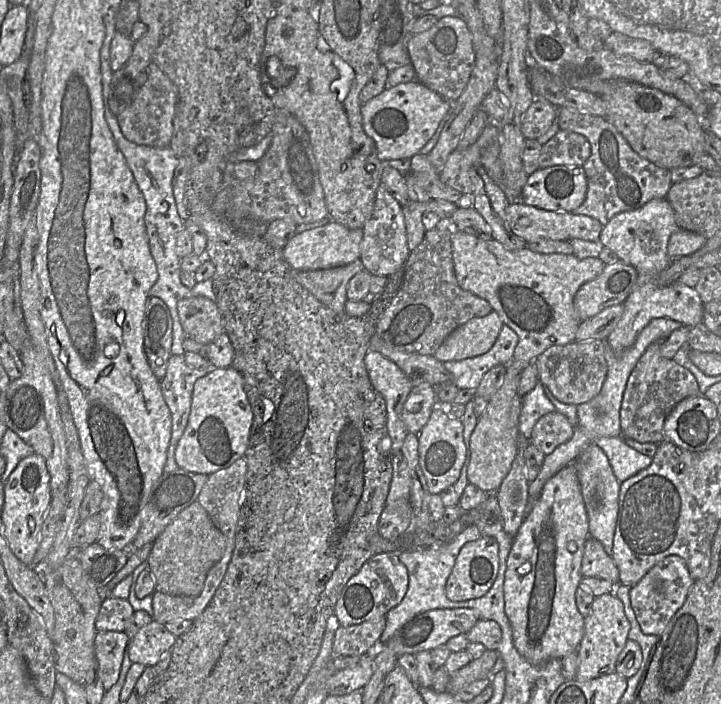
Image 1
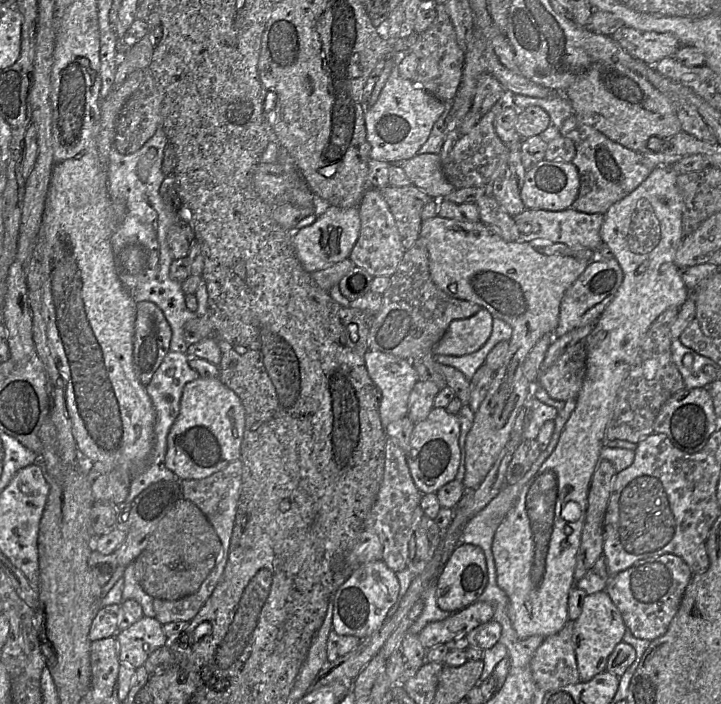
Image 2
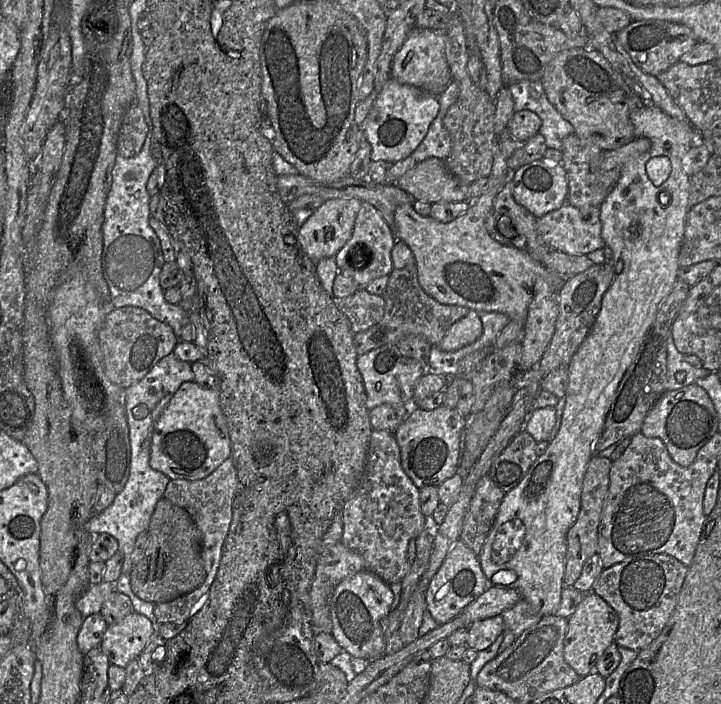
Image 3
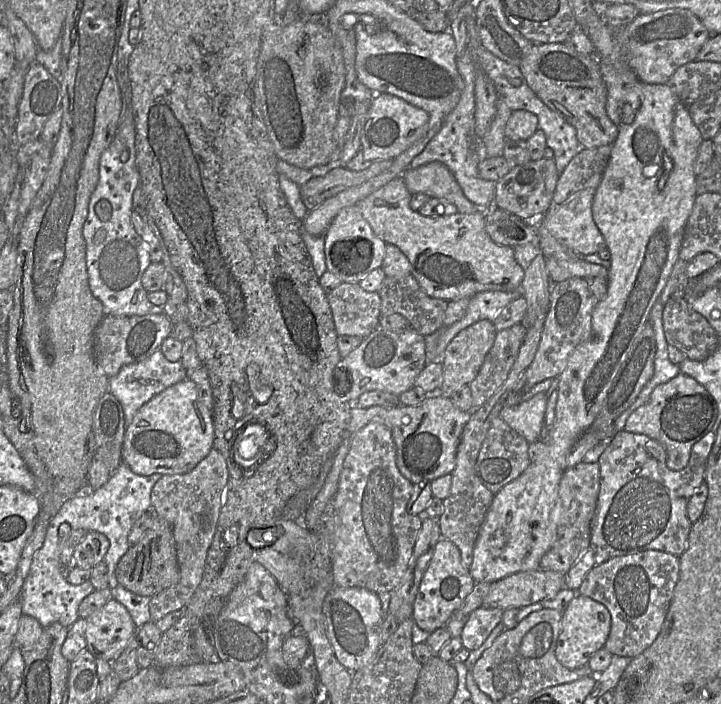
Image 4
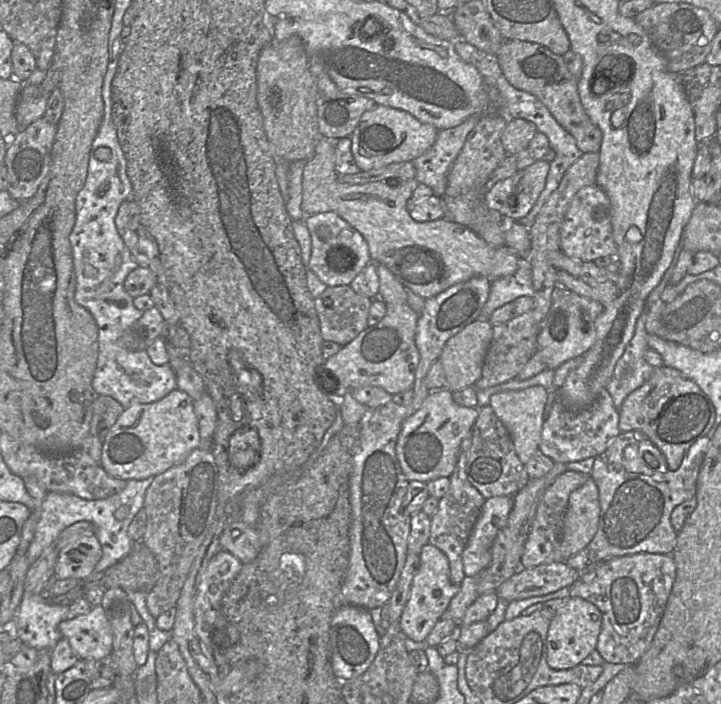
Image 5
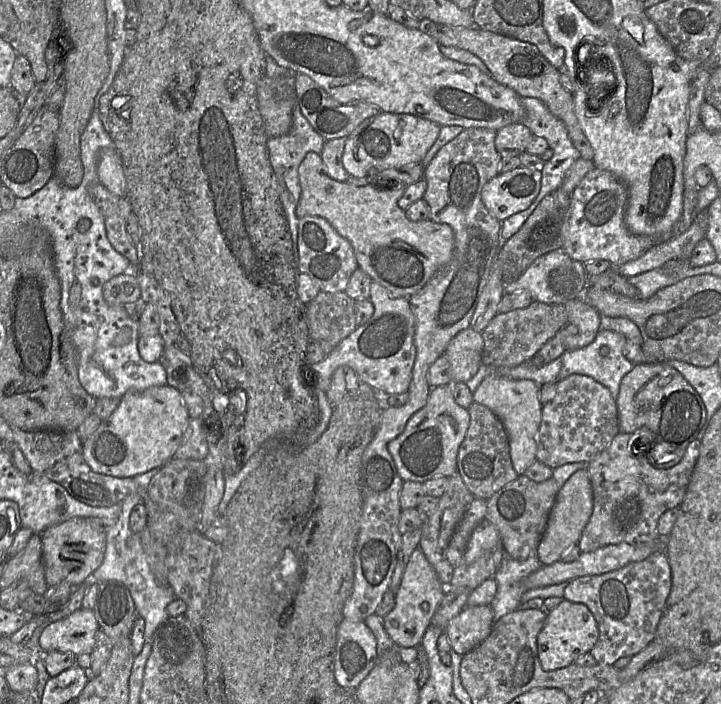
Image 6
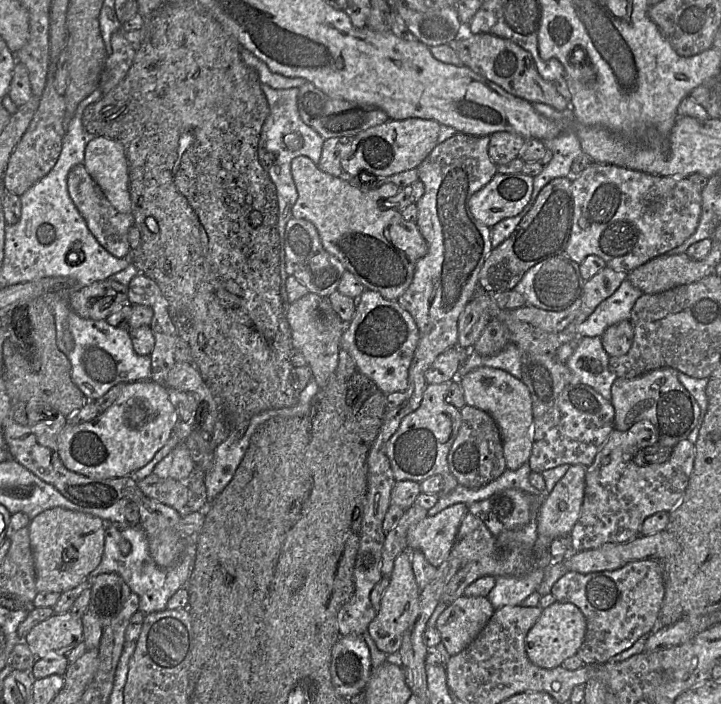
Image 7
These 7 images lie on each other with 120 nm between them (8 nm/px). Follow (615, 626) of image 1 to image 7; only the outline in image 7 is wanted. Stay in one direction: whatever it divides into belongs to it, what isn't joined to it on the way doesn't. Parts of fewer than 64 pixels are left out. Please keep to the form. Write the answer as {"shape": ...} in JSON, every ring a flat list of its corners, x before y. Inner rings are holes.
{"shape":[[554,602,542,610,538,620,528,631,525,650,529,661,537,667,553,669,577,654,586,634,586,619,581,610,570,603]]}

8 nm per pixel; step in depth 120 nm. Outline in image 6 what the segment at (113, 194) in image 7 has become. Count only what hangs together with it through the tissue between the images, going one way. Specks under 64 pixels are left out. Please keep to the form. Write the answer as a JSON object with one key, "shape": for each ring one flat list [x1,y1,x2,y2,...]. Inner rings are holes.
{"shape":[[105,149,97,164,99,182,112,194,127,197,127,181,121,156,116,149]]}

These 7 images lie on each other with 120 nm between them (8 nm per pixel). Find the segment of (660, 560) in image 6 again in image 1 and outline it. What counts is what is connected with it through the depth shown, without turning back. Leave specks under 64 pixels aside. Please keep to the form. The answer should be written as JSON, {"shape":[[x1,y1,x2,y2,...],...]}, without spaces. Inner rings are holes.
{"shape":[[672,554,654,565,638,583,630,587,631,606,644,634,662,635,674,614,686,601,694,581,685,560]]}

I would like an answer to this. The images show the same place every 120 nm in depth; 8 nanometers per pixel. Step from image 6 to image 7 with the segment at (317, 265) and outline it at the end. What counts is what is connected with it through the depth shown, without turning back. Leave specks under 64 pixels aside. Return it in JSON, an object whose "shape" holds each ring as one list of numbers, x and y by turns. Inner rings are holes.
{"shape":[[292,218,288,221,283,237,283,272,285,276,294,276,311,293,328,297,338,291,343,273,342,263,329,254,323,247,319,233,308,220]]}

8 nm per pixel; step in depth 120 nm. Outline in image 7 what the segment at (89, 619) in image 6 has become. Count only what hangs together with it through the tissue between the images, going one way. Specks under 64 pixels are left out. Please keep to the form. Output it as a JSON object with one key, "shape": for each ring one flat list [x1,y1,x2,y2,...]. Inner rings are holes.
{"shape":[[70,611,53,614,32,628,23,640,37,658,67,656,83,641,81,617]]}

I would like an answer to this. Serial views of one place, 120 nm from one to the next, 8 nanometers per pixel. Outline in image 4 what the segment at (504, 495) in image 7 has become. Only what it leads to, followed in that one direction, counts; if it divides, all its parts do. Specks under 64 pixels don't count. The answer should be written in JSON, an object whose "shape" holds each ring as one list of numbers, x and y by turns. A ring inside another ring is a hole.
{"shape":[[581,461,567,468,561,478,558,498,561,503,561,517,557,526,557,539,553,546,542,556,540,568,565,574,574,563,589,549,591,542,592,520,595,516,600,489,600,466,597,463]]}

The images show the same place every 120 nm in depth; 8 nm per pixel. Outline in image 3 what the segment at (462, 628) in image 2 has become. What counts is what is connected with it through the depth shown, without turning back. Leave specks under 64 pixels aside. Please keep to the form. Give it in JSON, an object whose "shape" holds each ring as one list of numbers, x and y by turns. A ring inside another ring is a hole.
{"shape":[[493,586,485,590,479,597,470,602,459,613,466,628,479,620,501,615,503,611,513,607,522,599,518,591,511,588]]}

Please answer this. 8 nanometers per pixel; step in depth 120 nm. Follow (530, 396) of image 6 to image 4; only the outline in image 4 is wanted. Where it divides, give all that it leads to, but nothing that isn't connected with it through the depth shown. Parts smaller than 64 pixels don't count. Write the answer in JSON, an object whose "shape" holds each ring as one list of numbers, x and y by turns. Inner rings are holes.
{"shape":[[538,393,518,404,505,405,499,417,531,444,541,437,547,402,548,394]]}

